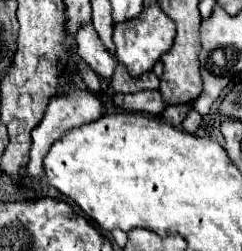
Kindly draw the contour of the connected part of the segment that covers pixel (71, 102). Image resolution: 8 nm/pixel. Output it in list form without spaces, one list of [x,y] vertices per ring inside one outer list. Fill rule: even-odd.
[[[74,89],[70,91],[70,95],[60,95],[60,97],[54,97],[46,109],[46,115],[42,119],[42,123],[38,127],[34,127],[32,131],[32,149],[30,149],[30,161],[28,161],[28,167],[26,171],[32,175],[32,177],[40,177],[44,173],[42,169],[42,159],[44,155],[48,153],[48,149],[52,147],[54,141],[58,141],[68,129],[74,129],[78,125],[84,125],[88,121],[96,121],[100,115],[102,115],[102,107],[104,107],[104,97],[98,95],[98,93],[92,93],[92,91],[80,91],[80,89]]]

